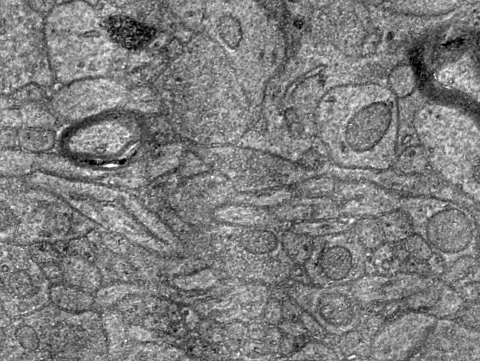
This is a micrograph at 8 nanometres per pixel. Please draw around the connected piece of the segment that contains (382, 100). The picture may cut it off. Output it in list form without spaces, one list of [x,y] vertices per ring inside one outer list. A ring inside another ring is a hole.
[[[385,81],[336,86],[318,102],[315,118],[318,136],[328,147],[332,163],[347,168],[387,170],[396,159],[397,96]]]

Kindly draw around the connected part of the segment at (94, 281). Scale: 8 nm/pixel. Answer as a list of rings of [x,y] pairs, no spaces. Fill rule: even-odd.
[[[77,254],[61,256],[58,265],[63,283],[69,286],[90,294],[95,294],[102,286],[101,275],[96,266]]]

